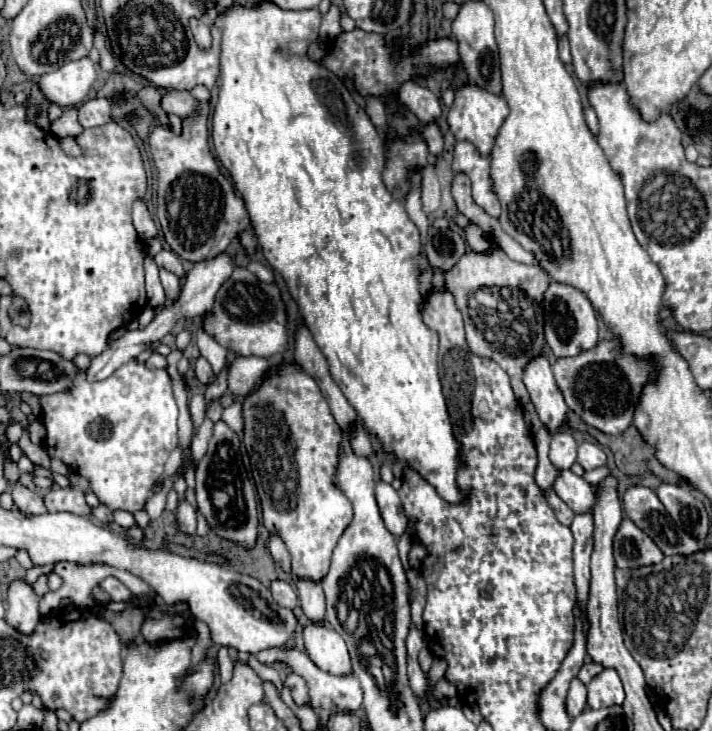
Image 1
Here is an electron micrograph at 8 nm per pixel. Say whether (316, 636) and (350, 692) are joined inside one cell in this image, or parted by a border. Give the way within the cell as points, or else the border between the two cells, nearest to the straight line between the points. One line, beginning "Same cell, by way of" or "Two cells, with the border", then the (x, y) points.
Two cells, with the border (307, 652), (312, 662), (320, 670), (335, 674), (336, 676), (353, 675)

